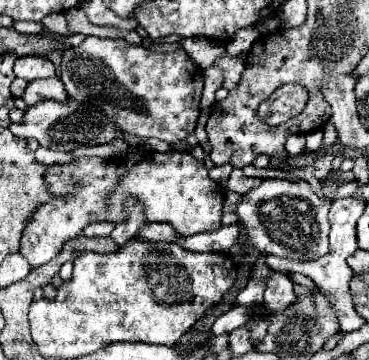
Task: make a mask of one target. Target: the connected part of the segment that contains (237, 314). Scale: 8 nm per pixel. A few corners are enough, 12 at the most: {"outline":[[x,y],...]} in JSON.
{"outline":[[233,306],[216,319],[218,336],[246,324],[253,306]]}

